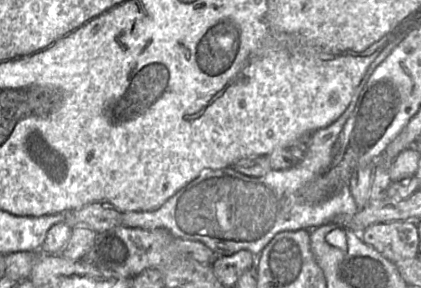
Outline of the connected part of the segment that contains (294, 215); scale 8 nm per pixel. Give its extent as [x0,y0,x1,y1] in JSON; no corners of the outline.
[121,39,400,256]

